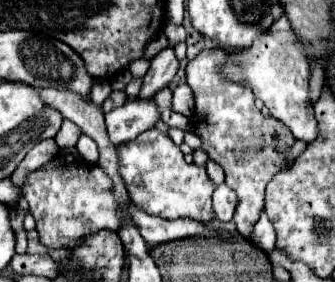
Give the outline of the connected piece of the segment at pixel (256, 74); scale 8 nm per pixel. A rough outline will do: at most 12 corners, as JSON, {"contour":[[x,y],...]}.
{"contour":[[287,16],[225,74],[297,140],[319,136],[309,58]]}

